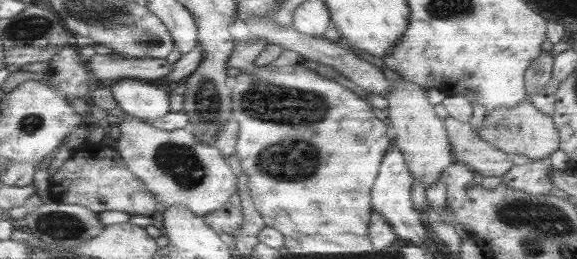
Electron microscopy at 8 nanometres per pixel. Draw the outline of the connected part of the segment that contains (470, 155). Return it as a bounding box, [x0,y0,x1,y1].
[444,116,517,177]

